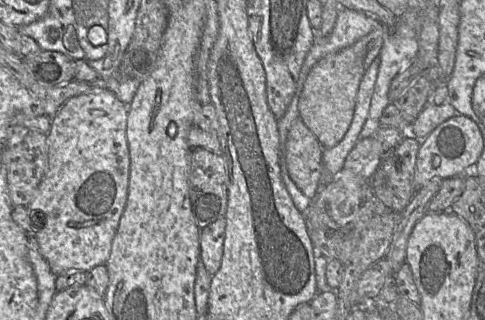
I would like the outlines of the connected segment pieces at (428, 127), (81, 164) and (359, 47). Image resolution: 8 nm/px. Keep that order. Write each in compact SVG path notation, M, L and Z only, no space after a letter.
M427 103L409 126L409 130L403 131L403 138L414 137L423 140L439 124L456 114L460 113L449 103L441 105Z
M97 89L83 93L68 99L51 117L51 129L47 134L47 167L42 181L39 184L37 193L29 203L28 208L31 211L30 222L32 229L36 229L34 237L38 244L43 258L47 261L51 271L55 276L71 271L87 272L98 265L105 265L107 262L112 240L119 225L121 215L124 211L129 183L129 149L126 138L127 127L127 106L123 104L114 93L108 89Z
M376 29L353 45L324 57L309 71L298 100L299 118L324 148L337 145L345 136L353 119L360 81L378 57L384 39L385 29Z

